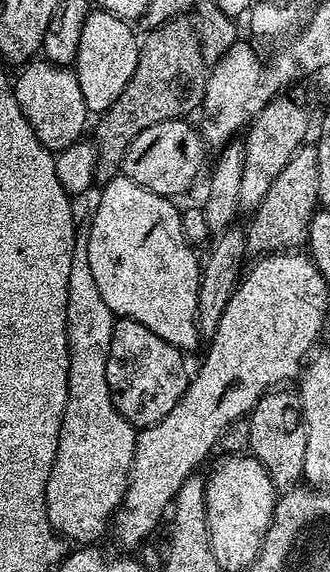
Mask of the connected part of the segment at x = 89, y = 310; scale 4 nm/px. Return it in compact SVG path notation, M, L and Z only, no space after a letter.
M76 227L67 303L67 401L57 458L53 458L53 470L45 486L45 502L51 527L64 541L76 540L74 543L79 546L94 545L106 532L108 535L109 525L127 495L135 458L137 429L113 406L105 378L116 319L109 306L105 306L105 298L101 298L89 266L89 227Z

